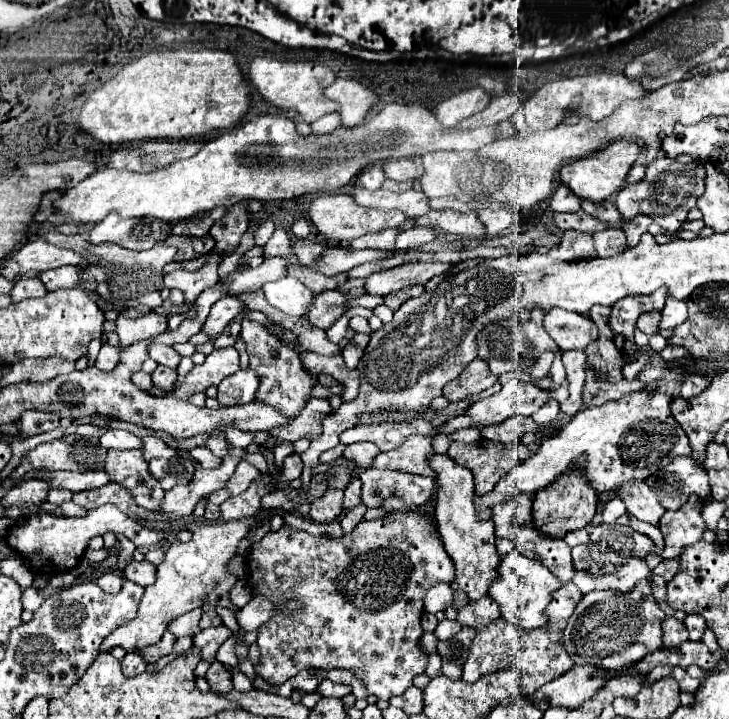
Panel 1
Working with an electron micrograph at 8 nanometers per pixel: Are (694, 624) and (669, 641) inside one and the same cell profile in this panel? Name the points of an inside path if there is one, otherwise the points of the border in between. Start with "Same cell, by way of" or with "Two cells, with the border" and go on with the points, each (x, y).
Two cells, with the border (683, 621), (689, 633), (689, 640)

